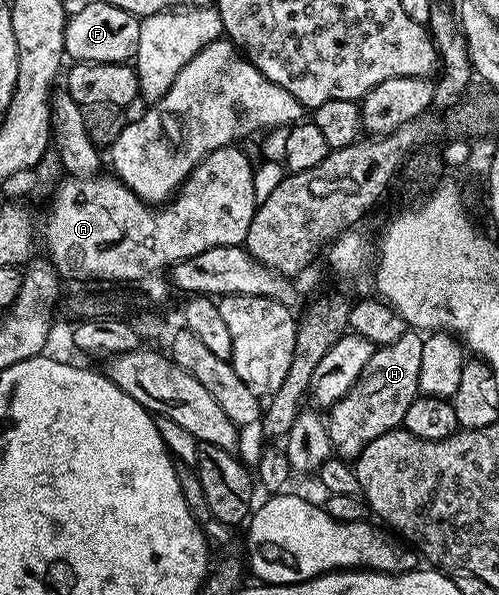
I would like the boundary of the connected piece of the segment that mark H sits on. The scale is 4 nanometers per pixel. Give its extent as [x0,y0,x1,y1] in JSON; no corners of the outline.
[326,332,425,459]

